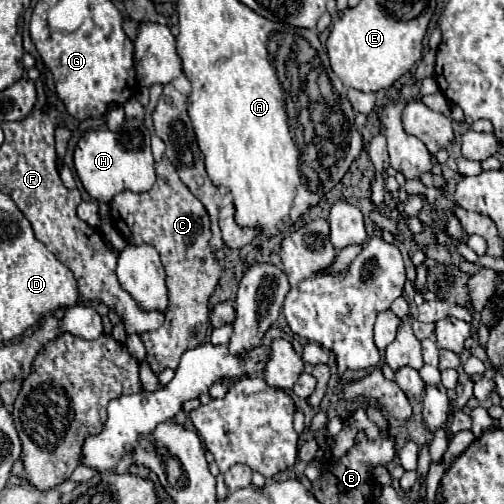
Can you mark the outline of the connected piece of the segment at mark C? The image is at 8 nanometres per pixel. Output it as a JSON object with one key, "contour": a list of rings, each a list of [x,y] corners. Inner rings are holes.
{"contour":[[[164,159],[162,165],[156,165],[158,181],[156,185],[142,193],[134,195],[124,191],[110,201],[110,221],[120,231],[120,235],[134,245],[152,245],[160,253],[160,261],[166,269],[166,287],[168,287],[168,309],[166,321],[156,331],[146,331],[140,335],[146,353],[148,365],[154,369],[176,369],[180,357],[186,349],[196,349],[206,341],[208,333],[208,299],[220,279],[220,267],[212,257],[208,239],[210,239],[210,219],[206,209],[178,179],[174,167]],[[132,223],[142,223],[138,231],[132,231]]]}

